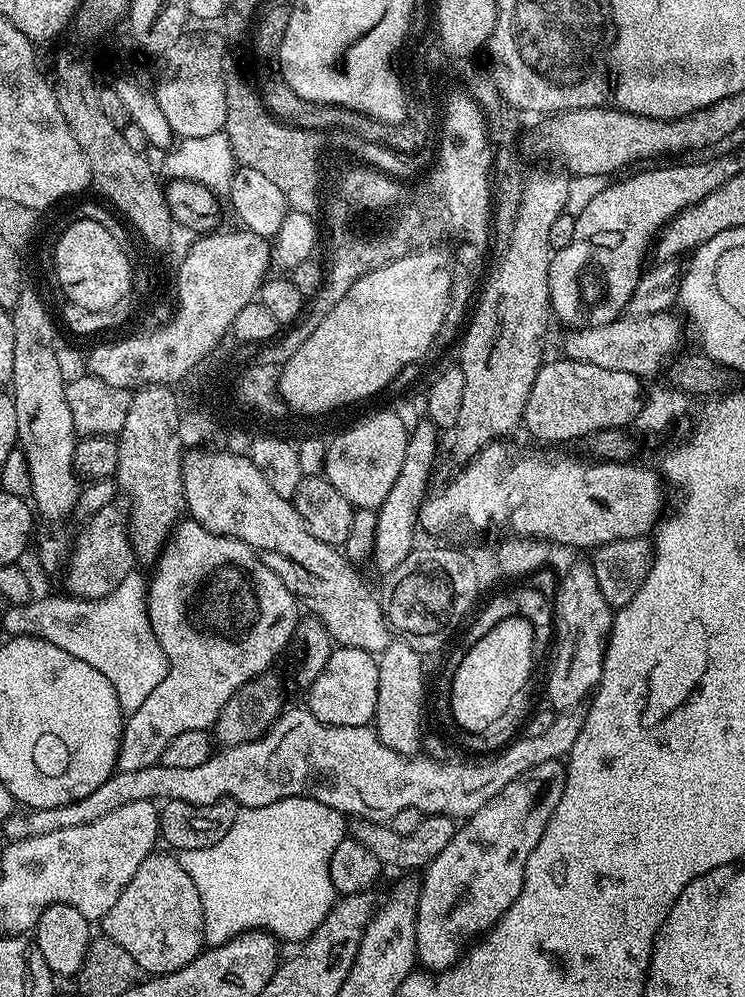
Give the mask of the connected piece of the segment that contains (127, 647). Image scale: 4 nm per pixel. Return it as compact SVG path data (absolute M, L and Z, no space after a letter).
M133 570L126 578L122 578L122 583L117 589L112 590L103 598L80 600L60 594L60 597L48 596L40 599L37 597L22 606L11 605L6 608L2 626L8 632L6 634L11 637L38 637L38 639L50 642L58 649L66 651L66 654L71 654L74 658L89 663L94 670L101 671L114 686L120 708L123 709L125 715L129 716L142 706L151 690L162 682L168 669L168 659L161 646L158 645L153 628L150 626L146 595L145 577L143 575L140 577L139 571Z

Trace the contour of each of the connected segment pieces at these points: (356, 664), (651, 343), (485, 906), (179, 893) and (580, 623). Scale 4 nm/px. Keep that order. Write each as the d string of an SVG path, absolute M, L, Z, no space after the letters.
M337 647L330 654L322 674L307 689L306 707L322 723L330 726L362 726L373 723L378 706L377 657L366 650Z
M671 311L658 312L653 316L621 318L597 328L577 328L567 333L563 355L569 360L602 366L602 370L622 370L647 378L660 367L661 371L679 353L676 351L680 348L680 328L672 315Z
M551 760L550 762L542 762L538 766L526 770L526 774L514 778L514 782L510 782L510 786L506 786L506 790L502 790L497 796L490 798L490 802L486 802L486 806L482 806L482 810L478 810L473 816L467 817L457 827L454 838L450 838L450 843L447 844L446 850L442 850L442 854L438 854L438 858L434 858L434 862L430 862L428 867L423 869L422 876L424 876L424 880L421 879L419 881L420 897L418 898L418 910L416 911L416 959L421 969L433 974L446 971L464 955L466 949L473 943L474 938L479 938L485 935L489 928L496 927L497 922L502 918L502 914L516 901L518 894L522 890L526 862L530 858L534 846L538 846L538 842L542 838L542 834L546 830L554 810L562 798L562 790L565 786L566 768L561 761Z
M153 851L152 855L144 859L142 866L138 866L138 874L130 878L126 890L118 894L118 902L110 906L102 921L103 935L118 942L118 946L122 946L122 950L126 950L130 958L134 958L137 969L148 976L161 976L170 974L174 970L182 970L182 966L194 962L194 958L200 955L205 947L204 911L198 886L194 886L194 878L190 878L190 874L182 870L179 859L175 855L160 851Z
M578 562L573 569L559 579L560 585L554 594L554 648L556 657L552 660L552 669L548 672L548 700L557 713L570 712L573 708L581 707L596 691L597 684L602 678L604 669L604 651L608 645L608 635L612 629L614 609L602 598L602 590L598 590L598 580L594 578L591 563Z

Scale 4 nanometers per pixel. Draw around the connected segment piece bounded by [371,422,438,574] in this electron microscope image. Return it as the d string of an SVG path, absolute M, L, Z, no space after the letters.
M423 422L417 428L411 429L406 446L406 458L402 458L402 470L390 494L386 494L386 502L382 502L376 513L378 530L374 538L374 550L371 563L381 574L392 572L417 547L416 532L420 523L420 508L424 504L424 497L430 491L428 483L432 480L432 463L436 460L436 435L438 429L431 422Z

